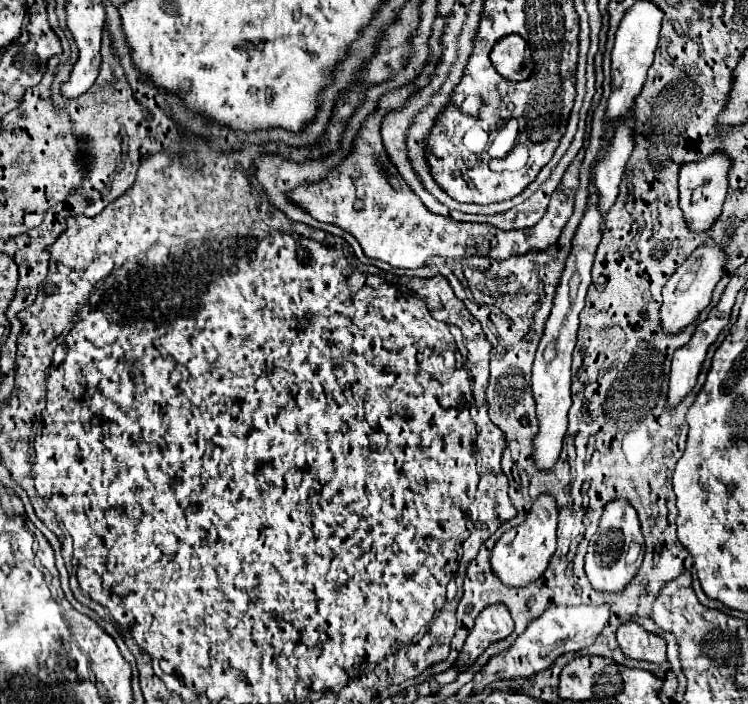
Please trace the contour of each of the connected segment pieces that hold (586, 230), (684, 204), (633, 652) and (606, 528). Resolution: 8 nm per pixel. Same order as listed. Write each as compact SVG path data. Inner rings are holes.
M591 179L587 211L573 235L573 247L565 261L565 269L555 291L553 309L545 323L545 333L541 337L535 363L533 363L533 397L537 401L537 419L539 419L539 433L533 443L535 443L535 463L543 471L553 469L553 465L557 463L561 453L561 443L567 431L567 411L571 407L571 353L577 339L579 313L585 307L585 293L591 283L591 267L593 267L595 251L601 241L601 225L603 225L603 215L599 211L597 187Z
M715 151L699 161L681 167L679 173L679 205L685 213L691 231L707 231L715 223L717 215L721 213L725 193L727 193L727 173L731 167L731 159L723 151Z
M637 623L621 625L617 629L617 641L619 641L623 653L631 659L641 659L641 661L657 663L657 665L663 665L667 661L667 657L665 657L665 649L667 649L665 639L645 631Z
M613 499L603 509L599 529L591 537L589 551L587 551L587 557L585 557L585 573L587 573L591 585L597 591L623 591L625 585L633 579L633 575L637 573L637 569L641 565L641 557L633 565L625 563L625 555L627 555L627 549L629 549L631 541L637 541L637 543L643 545L643 533L641 533L639 515L631 507L629 501Z

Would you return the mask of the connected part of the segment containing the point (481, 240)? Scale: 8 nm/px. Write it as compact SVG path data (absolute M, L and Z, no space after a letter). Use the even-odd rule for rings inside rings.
M407 83L399 89L383 93L375 111L361 125L353 141L353 151L341 161L341 165L331 169L323 179L315 183L305 183L289 191L289 201L305 209L317 221L331 223L349 231L359 241L367 257L381 259L391 267L399 269L423 267L427 257L433 255L443 255L443 257L489 255L493 259L507 259L509 255L521 255L527 253L529 249L551 247L561 235L561 229L565 227L565 223L557 227L557 219L553 219L553 199L557 199L557 191L553 191L549 209L537 225L504 231L485 223L459 223L449 217L435 215L409 189L409 185L403 181L403 177L387 159L379 135L379 123L385 113L399 109L401 103L405 103L409 95L419 87L421 85Z

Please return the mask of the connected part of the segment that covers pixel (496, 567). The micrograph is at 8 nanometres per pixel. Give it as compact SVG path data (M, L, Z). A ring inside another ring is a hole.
M543 493L533 503L527 519L519 527L513 527L501 535L491 555L491 567L495 575L501 579L501 583L511 587L523 587L527 583L537 581L543 575L543 571L549 565L549 559L557 549L557 537L555 537L557 517L559 517L559 511L557 511L557 503L553 501L553 495Z

